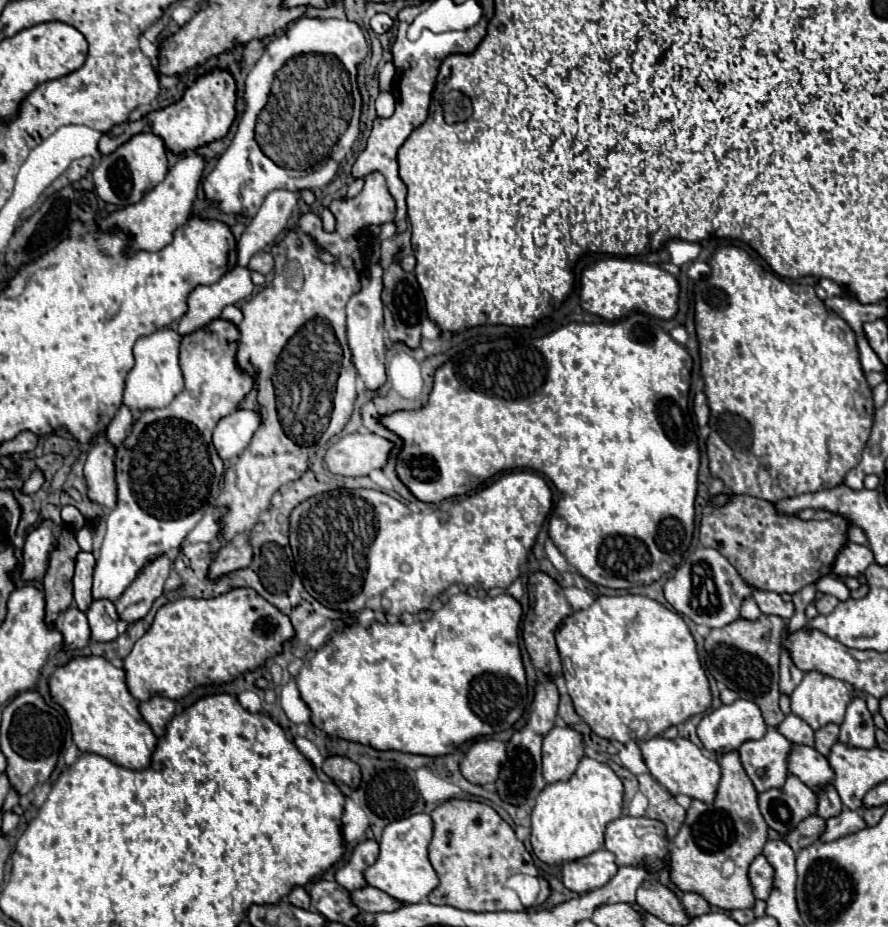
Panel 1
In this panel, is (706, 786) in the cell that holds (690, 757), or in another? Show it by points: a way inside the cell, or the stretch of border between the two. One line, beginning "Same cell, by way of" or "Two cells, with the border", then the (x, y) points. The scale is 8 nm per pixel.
Same cell, by way of (695, 770)

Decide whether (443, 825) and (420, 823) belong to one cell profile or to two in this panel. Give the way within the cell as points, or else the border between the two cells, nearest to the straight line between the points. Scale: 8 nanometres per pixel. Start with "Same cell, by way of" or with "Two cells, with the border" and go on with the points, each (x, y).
Two cells, with the border (427, 901), (430, 893), (439, 883), (437, 873), (430, 863), (428, 853), (428, 847), (433, 835), (433, 821), (430, 814)

